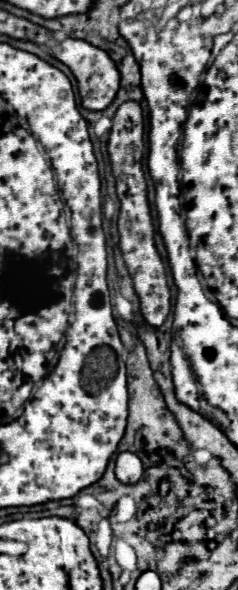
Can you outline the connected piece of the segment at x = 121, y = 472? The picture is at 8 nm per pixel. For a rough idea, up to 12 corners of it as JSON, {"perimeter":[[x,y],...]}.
{"perimeter":[[118,456],[114,472],[122,484],[144,474],[138,456]]}

